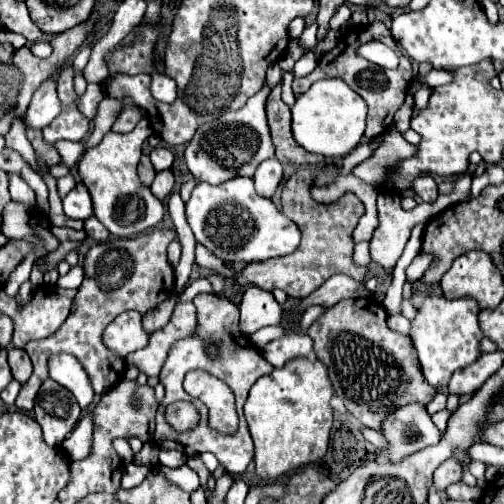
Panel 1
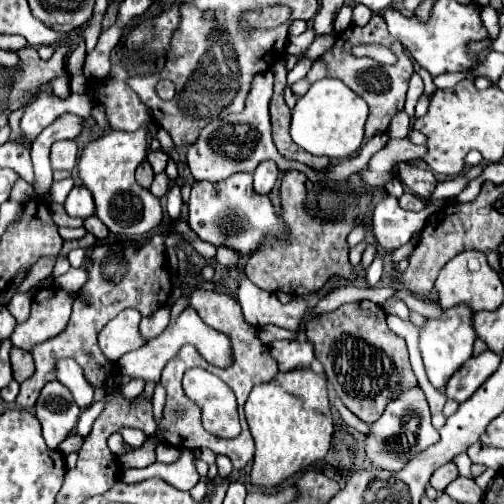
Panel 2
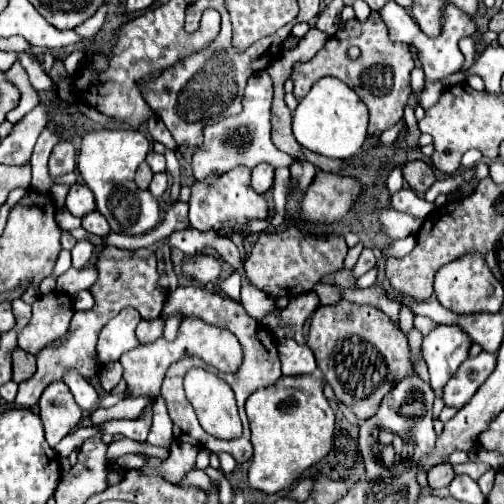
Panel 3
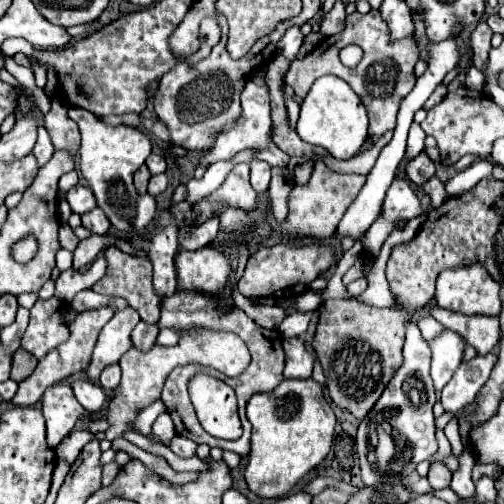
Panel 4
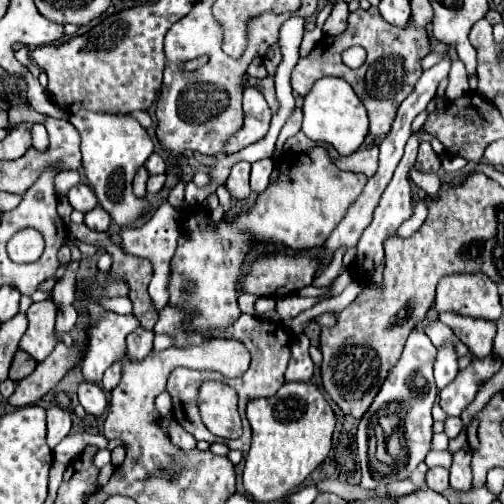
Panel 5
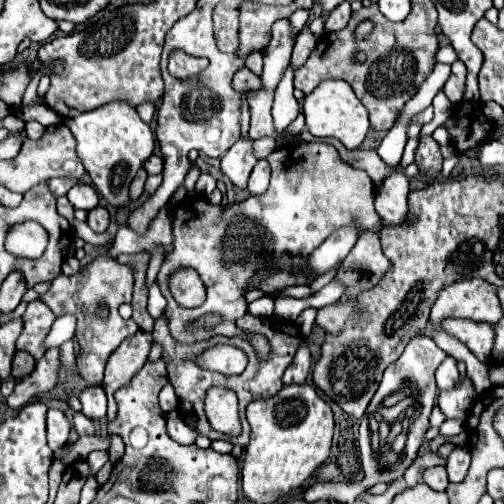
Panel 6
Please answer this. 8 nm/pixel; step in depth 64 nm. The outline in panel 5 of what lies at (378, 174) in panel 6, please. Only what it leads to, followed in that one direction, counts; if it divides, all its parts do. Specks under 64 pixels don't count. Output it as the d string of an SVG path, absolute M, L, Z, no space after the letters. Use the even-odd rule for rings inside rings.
M374 146L368 150L358 150L354 154L350 154L348 158L338 156L338 160L334 162L340 170L348 170L348 172L362 172L366 176L372 176L378 169L379 147Z

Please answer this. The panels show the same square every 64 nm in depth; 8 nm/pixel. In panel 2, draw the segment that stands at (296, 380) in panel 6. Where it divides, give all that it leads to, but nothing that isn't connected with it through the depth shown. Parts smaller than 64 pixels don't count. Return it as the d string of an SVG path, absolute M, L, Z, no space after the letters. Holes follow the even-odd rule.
M278 340L270 344L270 352L272 358L278 362L280 372L288 372L292 368L304 368L310 366L314 352L312 352L312 344L306 342L298 342L298 340Z

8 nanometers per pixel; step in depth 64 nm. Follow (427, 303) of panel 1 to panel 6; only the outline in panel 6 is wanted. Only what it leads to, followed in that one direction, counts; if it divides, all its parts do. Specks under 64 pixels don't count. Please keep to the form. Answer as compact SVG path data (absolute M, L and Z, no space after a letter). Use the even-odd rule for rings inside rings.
M446 356L444 362L436 368L436 384L440 390L450 390L458 384L460 374L456 368L456 360L452 356Z

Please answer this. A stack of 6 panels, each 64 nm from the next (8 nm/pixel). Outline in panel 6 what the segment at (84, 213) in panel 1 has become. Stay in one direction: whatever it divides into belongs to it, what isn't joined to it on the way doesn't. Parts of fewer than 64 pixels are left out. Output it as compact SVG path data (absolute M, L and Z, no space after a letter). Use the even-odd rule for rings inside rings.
M78 182L76 186L72 186L68 190L68 200L70 200L70 204L74 208L80 208L80 210L86 210L86 212L92 210L92 208L96 208L98 202L100 202L98 192L92 186L82 184L82 182Z

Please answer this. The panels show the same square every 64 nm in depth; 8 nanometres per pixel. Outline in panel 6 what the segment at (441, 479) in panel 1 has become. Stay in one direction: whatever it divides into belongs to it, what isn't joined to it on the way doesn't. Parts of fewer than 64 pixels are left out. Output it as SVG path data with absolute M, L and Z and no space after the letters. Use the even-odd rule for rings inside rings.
M442 466L428 468L428 470L424 472L424 482L426 482L432 490L438 490L438 492L446 490L446 486L448 486L448 474L446 474L446 468L442 468Z

